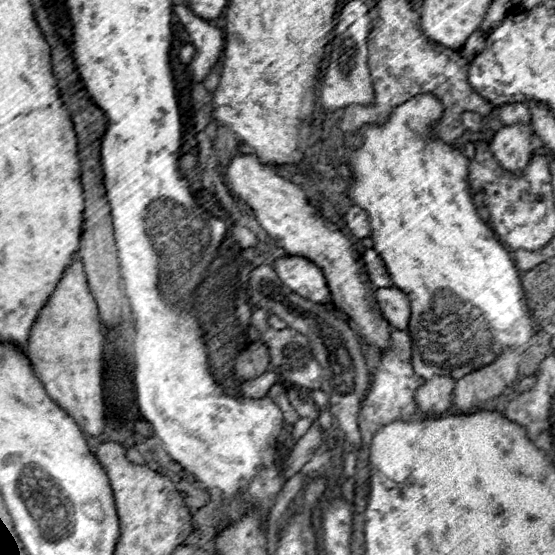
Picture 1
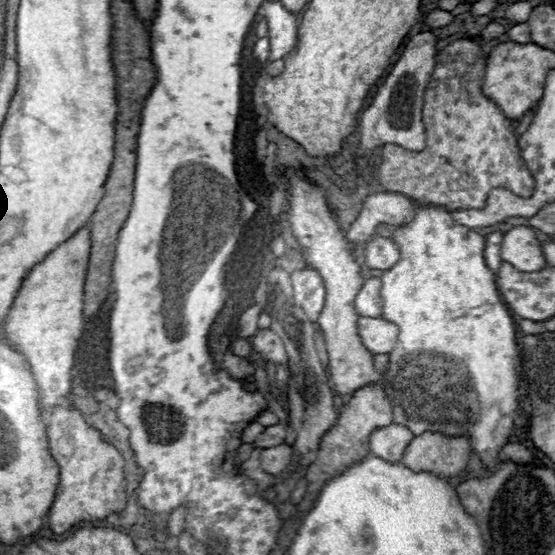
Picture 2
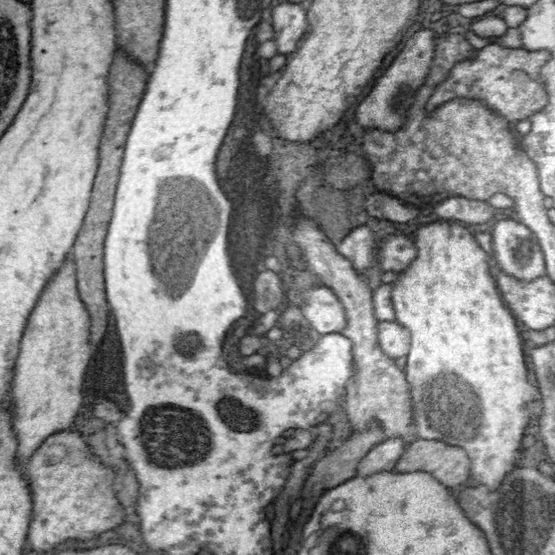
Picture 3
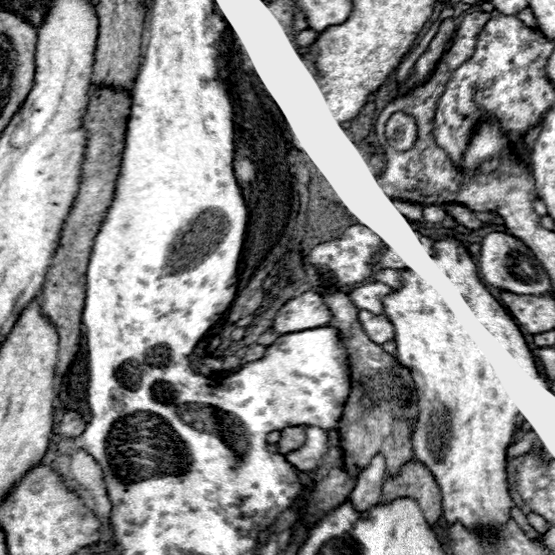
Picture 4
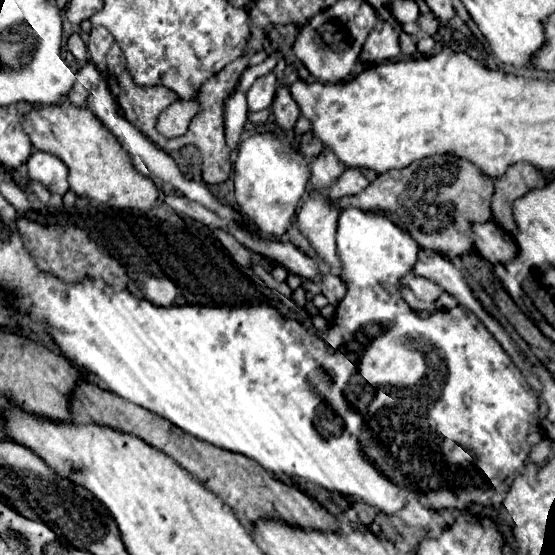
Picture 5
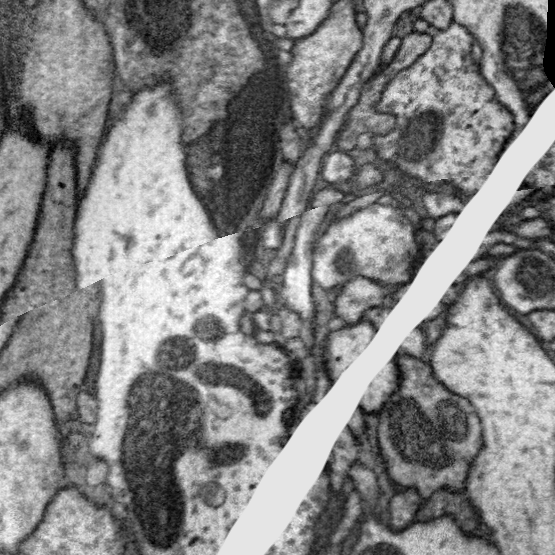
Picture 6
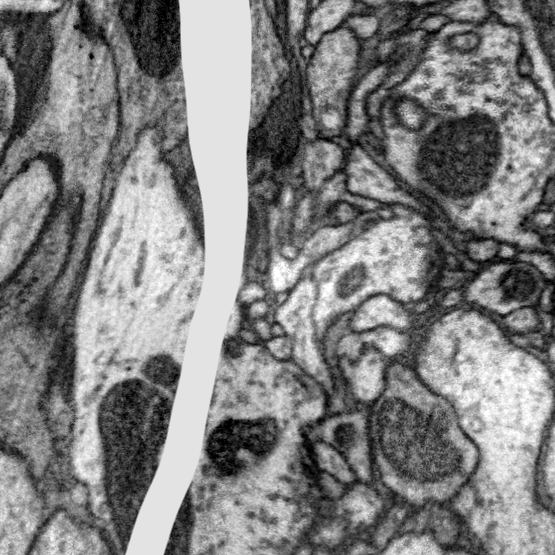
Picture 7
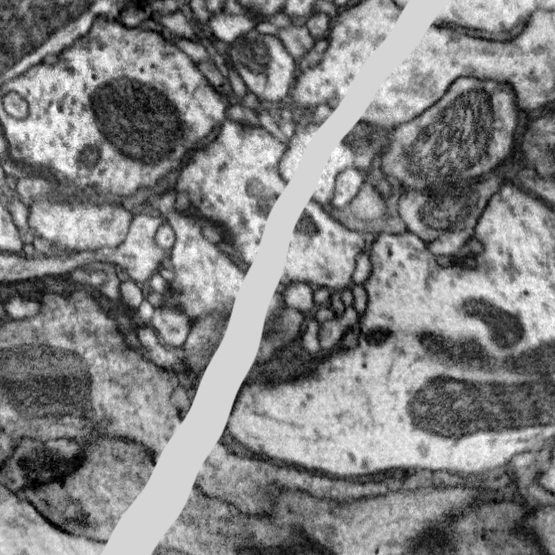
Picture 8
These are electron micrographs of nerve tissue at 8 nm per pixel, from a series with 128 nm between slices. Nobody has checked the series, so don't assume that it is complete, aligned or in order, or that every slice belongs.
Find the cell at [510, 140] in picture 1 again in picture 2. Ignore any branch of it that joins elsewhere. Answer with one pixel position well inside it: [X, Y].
[520, 249]

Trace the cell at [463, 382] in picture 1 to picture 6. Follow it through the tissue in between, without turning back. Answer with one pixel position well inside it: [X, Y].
[443, 503]

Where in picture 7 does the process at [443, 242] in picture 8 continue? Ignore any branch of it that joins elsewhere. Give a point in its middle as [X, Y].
[328, 459]

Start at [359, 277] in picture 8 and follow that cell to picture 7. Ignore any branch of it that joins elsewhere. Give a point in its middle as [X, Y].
[295, 316]

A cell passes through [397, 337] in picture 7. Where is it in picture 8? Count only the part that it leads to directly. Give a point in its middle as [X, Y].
[347, 183]

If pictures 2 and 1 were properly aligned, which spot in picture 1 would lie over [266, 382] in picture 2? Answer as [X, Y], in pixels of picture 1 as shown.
[298, 383]

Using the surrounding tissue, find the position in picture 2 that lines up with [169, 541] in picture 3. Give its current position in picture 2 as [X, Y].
[158, 534]

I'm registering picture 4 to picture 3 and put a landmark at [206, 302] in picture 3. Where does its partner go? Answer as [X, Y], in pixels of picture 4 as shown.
[179, 316]

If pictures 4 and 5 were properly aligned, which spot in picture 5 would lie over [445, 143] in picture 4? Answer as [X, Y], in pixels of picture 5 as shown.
[194, 78]

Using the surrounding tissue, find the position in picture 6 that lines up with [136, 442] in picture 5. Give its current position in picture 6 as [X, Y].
[57, 178]

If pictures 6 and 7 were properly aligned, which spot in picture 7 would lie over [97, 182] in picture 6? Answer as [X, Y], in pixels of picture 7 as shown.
[115, 177]

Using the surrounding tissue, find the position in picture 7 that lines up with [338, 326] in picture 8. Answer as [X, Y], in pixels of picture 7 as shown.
[248, 322]

